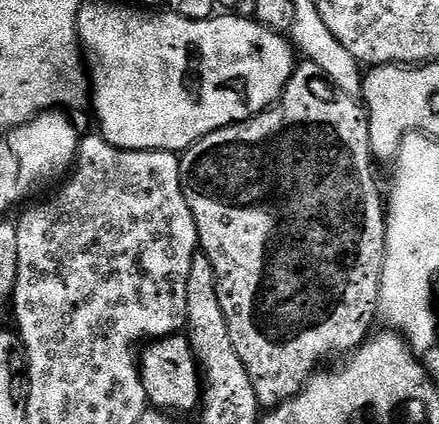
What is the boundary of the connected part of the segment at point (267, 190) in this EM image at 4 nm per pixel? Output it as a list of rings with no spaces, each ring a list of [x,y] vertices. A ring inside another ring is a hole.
[[[297,64],[283,96],[271,109],[259,113],[249,121],[222,127],[206,135],[185,149],[180,157],[182,191],[186,195],[186,203],[190,203],[190,211],[198,227],[200,249],[207,254],[214,267],[218,301],[222,303],[222,315],[226,315],[226,327],[230,327],[230,343],[234,343],[234,351],[238,351],[238,359],[242,359],[242,367],[246,367],[246,375],[250,375],[256,397],[264,407],[281,405],[299,395],[312,380],[312,374],[325,364],[323,361],[327,357],[339,358],[356,352],[373,332],[372,324],[378,321],[388,222],[386,201],[382,193],[380,197],[376,173],[372,170],[374,158],[370,147],[368,111],[355,96],[341,93],[325,77],[324,72],[314,64]]]

